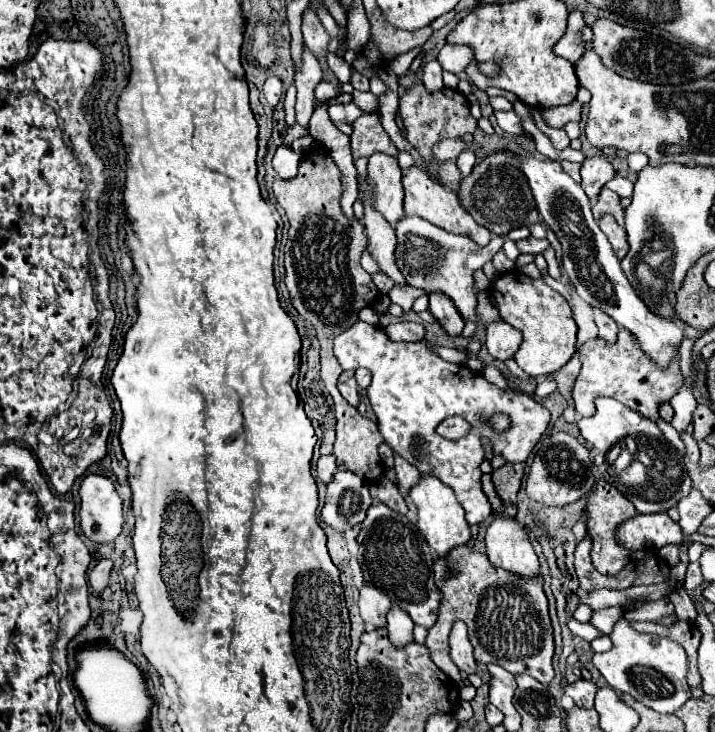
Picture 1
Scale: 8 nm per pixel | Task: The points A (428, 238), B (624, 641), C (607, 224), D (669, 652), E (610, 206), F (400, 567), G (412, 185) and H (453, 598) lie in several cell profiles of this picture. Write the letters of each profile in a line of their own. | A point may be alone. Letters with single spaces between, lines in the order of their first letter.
A
B D
C
E
F
G
H

